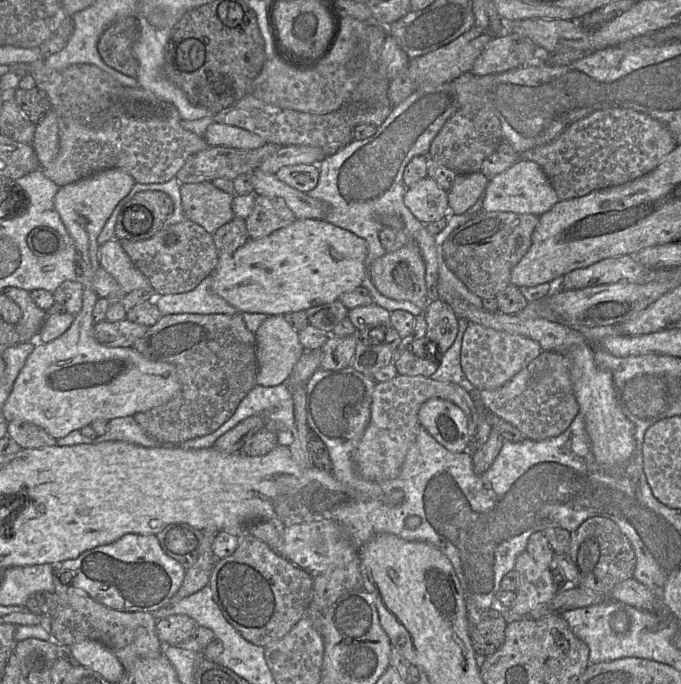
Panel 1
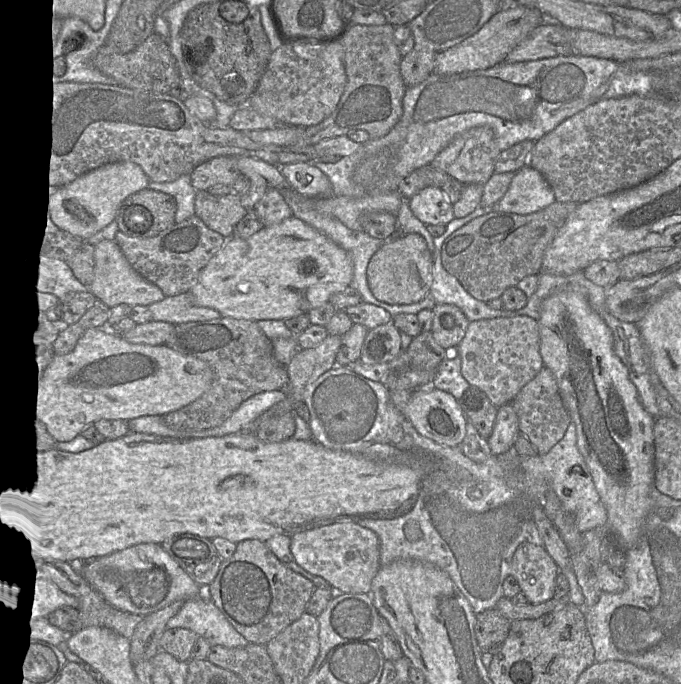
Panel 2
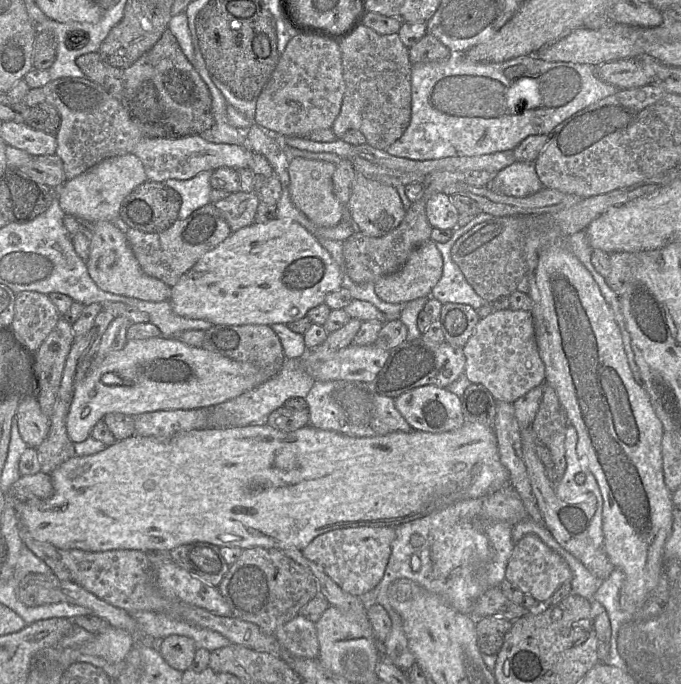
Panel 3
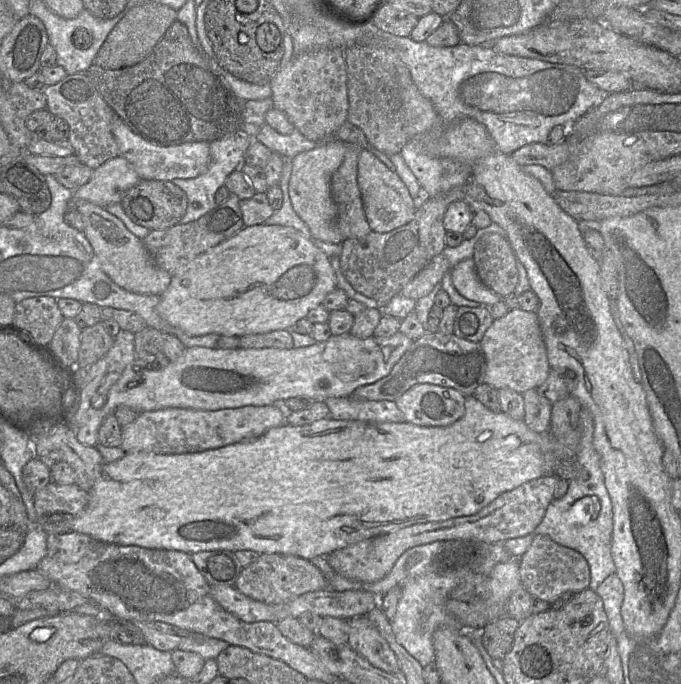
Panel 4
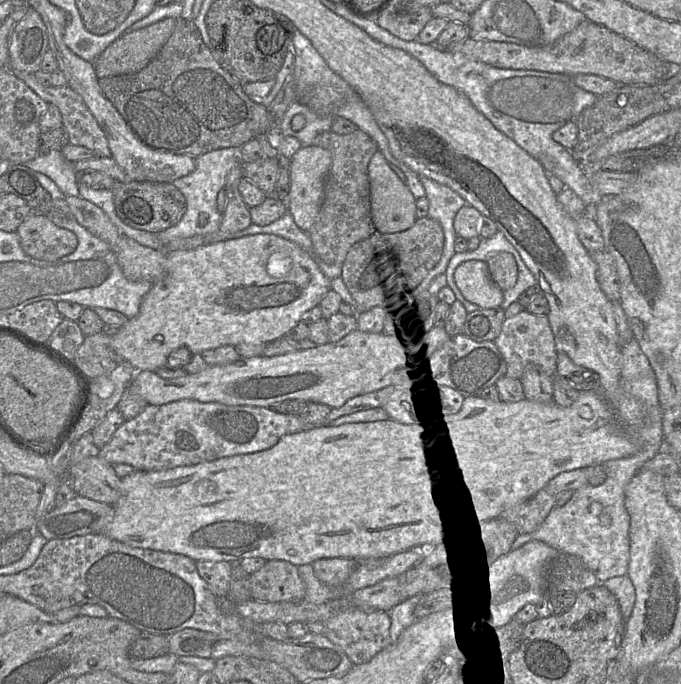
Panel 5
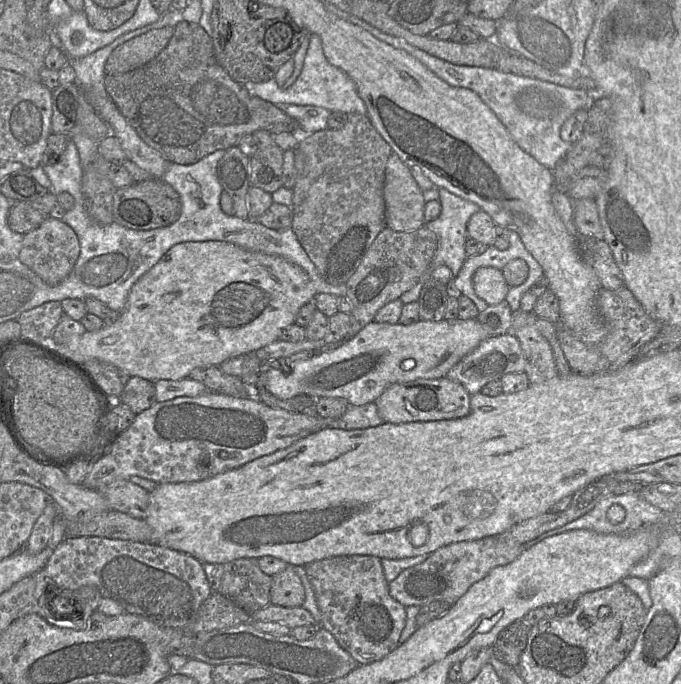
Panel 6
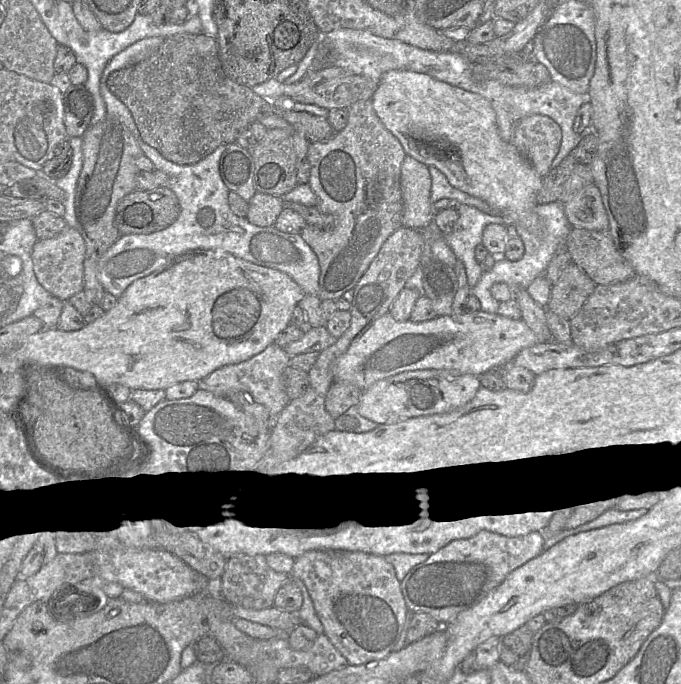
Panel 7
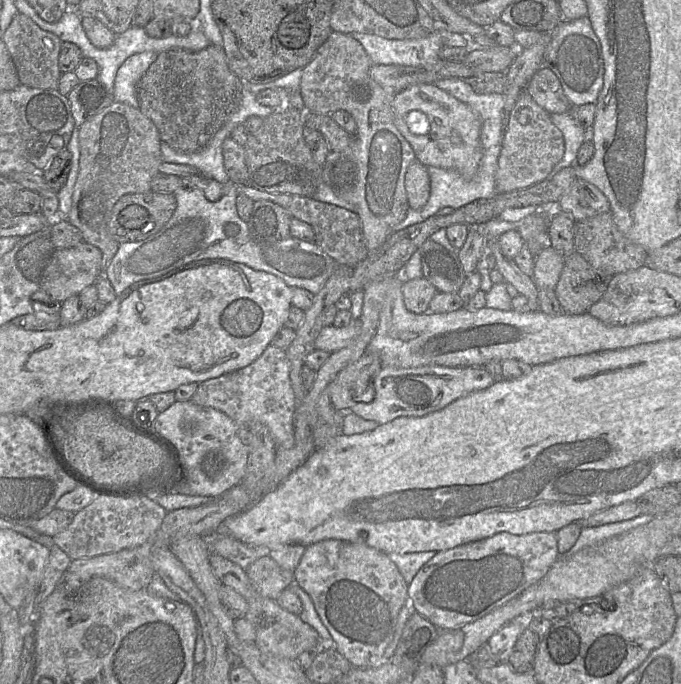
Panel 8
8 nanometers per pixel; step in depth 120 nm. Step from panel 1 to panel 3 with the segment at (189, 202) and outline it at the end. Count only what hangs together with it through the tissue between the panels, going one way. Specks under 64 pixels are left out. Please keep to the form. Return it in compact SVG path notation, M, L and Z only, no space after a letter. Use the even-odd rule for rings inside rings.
M235 192L213 205L221 212L232 232L254 223L257 207L260 203L258 193Z

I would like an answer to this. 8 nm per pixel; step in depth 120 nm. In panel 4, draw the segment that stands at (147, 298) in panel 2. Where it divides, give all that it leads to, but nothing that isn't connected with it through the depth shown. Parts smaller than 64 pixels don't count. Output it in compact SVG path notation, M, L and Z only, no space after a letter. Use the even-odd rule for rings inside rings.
M73 198L71 207L81 214L84 234L102 270L116 285L132 293L157 296L167 289L171 276L153 262L142 240L133 235L117 217L86 200Z

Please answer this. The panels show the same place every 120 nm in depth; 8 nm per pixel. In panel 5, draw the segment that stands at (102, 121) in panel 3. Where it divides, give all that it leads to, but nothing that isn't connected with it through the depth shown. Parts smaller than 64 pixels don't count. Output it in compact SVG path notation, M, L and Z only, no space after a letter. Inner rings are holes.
M12 72L44 101L59 108L69 143L93 150L99 157L111 156L108 140L96 118L88 109L83 98L69 85L44 86L32 73Z

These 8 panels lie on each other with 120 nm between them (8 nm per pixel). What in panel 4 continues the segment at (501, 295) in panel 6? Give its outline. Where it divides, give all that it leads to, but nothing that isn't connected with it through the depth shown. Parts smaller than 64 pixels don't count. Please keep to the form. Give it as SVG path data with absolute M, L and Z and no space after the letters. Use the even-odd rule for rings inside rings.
M472 258L459 262L451 272L455 289L466 299L478 302L481 306L493 305L502 297L486 287L479 279Z

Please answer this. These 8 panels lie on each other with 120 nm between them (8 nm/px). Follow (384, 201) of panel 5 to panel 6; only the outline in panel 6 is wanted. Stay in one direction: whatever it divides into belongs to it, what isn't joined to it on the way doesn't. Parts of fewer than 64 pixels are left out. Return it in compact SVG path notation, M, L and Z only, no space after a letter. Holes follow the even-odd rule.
M394 152L386 164L383 196L387 228L406 232L425 225L423 191Z

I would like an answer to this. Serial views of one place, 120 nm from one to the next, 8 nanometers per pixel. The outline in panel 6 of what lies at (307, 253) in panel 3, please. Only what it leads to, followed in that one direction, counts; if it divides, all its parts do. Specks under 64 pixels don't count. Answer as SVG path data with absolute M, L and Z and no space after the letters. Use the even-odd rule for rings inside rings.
M189 241L172 246L160 260L131 287L126 305L117 321L103 326L97 331L85 331L82 335L71 337L67 342L53 345L47 341L40 341L46 351L56 357L67 359L84 365L89 359L98 359L110 363L131 376L138 376L155 382L160 379L181 380L187 378L195 368L218 366L223 361L258 350L280 338L282 331L295 323L299 309L306 303L313 301L317 291L307 273L298 265L276 255L251 252L224 241Z

